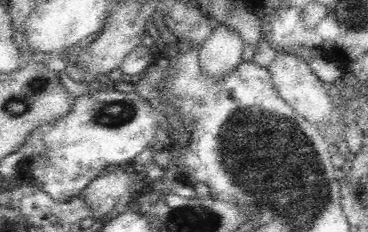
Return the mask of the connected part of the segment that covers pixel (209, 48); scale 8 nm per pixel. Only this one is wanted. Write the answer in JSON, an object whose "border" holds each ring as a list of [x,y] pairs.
{"border":[[[215,23],[211,34],[198,46],[201,70],[212,78],[221,78],[242,62],[244,40],[236,30]]]}

